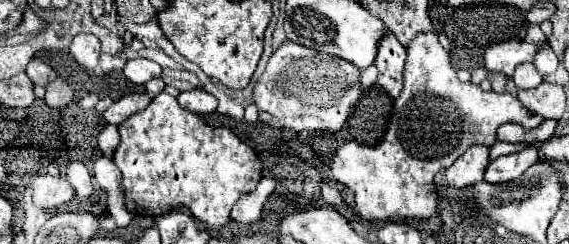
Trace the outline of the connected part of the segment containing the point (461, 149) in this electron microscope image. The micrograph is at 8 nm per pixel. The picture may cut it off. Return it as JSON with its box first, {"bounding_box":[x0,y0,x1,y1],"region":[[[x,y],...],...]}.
{"bounding_box":[333,33,543,221],"region":[[[423,33],[411,41],[407,47],[403,91],[395,101],[391,119],[383,139],[353,139],[337,147],[333,163],[333,179],[349,189],[353,189],[357,211],[367,221],[387,221],[389,217],[427,219],[435,213],[437,191],[433,177],[453,165],[453,161],[465,153],[471,145],[491,147],[495,143],[495,131],[503,123],[519,123],[525,129],[533,129],[543,121],[537,113],[523,107],[523,103],[509,93],[485,93],[479,85],[459,83],[455,69],[451,67],[449,53],[439,45],[437,33]]]}

